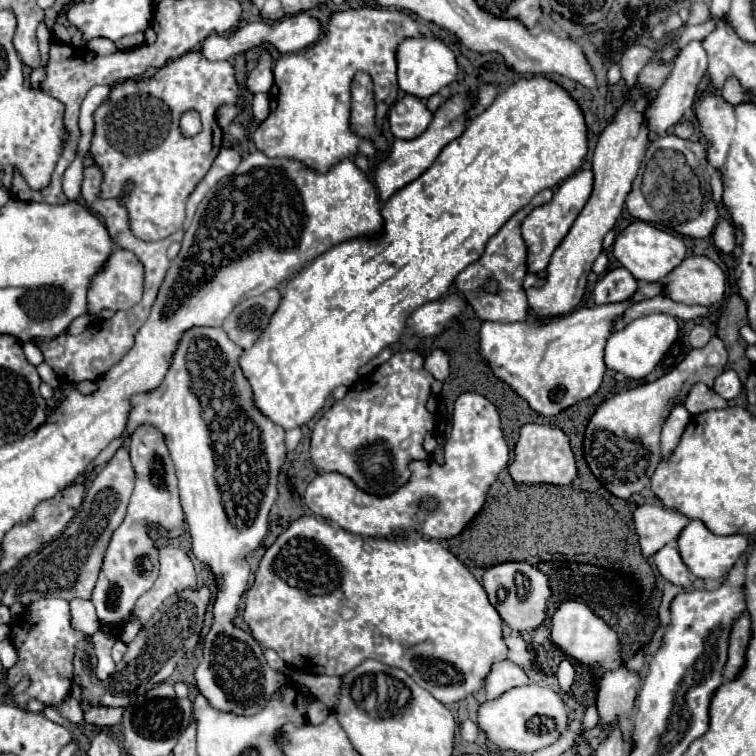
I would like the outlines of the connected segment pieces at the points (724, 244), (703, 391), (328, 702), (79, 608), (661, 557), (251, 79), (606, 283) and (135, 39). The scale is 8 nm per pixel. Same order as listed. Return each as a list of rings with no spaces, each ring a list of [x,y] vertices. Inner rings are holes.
[[[721,220],[715,227],[715,246],[723,254],[731,254],[735,248],[735,228],[733,222]]]
[[[699,382],[699,384],[695,384],[695,386],[691,388],[691,392],[689,392],[687,400],[685,400],[685,408],[687,408],[687,412],[689,412],[691,416],[697,416],[697,414],[703,414],[703,412],[713,410],[713,408],[717,406],[717,400],[721,400],[721,404],[727,406],[727,402],[725,402],[721,396],[719,396],[719,398],[715,398],[715,396],[717,396],[717,394],[715,394],[707,384]]]
[[[293,672],[291,680],[295,684],[303,684],[311,690],[311,694],[321,700],[329,710],[337,708],[337,692],[341,692],[341,678],[339,676],[317,676],[309,672]]]
[[[73,600],[71,602],[71,624],[79,632],[93,634],[99,628],[99,620],[95,616],[95,606],[93,602],[85,600]]]
[[[667,544],[663,546],[657,554],[655,554],[655,566],[657,570],[661,572],[661,576],[675,584],[675,586],[681,586],[681,588],[691,588],[695,578],[693,574],[687,570],[687,566],[683,564],[681,556],[679,556],[679,550],[675,544]]]
[[[263,52],[259,58],[257,68],[247,76],[245,88],[249,92],[269,92],[273,86],[273,70],[271,70],[271,56],[269,52]]]
[[[613,268],[605,272],[599,282],[593,288],[593,300],[595,304],[611,304],[611,302],[623,302],[629,296],[633,296],[637,290],[637,280],[631,276],[625,268]]]
[[[141,32],[133,34],[133,36],[125,36],[125,38],[121,38],[121,40],[115,42],[115,46],[119,50],[129,50],[129,48],[135,48],[135,46],[141,46],[141,44],[143,44],[143,34]]]

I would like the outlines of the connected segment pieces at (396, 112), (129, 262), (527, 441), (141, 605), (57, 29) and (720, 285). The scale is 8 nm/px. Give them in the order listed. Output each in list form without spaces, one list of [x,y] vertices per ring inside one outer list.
[[[405,94],[389,110],[391,134],[399,140],[413,140],[425,132],[433,114],[425,108],[423,100]]]
[[[117,246],[105,268],[91,280],[87,294],[89,314],[97,314],[103,308],[129,310],[141,300],[141,294],[143,264],[133,256],[133,252],[125,252]]]
[[[525,424],[521,428],[519,442],[515,446],[515,460],[509,466],[509,474],[517,484],[529,482],[551,482],[551,484],[571,484],[577,476],[575,458],[569,446],[569,438],[553,426],[541,426],[541,424]]]
[[[161,546],[159,562],[161,562],[161,570],[159,570],[157,582],[153,584],[153,588],[149,592],[145,592],[137,600],[135,610],[133,610],[139,616],[141,624],[145,624],[153,616],[153,612],[159,608],[159,604],[163,604],[163,600],[167,596],[197,584],[195,568],[191,564],[189,556],[181,548]]]
[[[53,24],[51,26],[51,34],[53,34],[53,38],[57,40],[57,42],[63,42],[63,44],[69,44],[71,42],[71,34],[69,34],[69,30],[63,26],[63,24]]]
[[[691,256],[667,276],[665,294],[681,304],[711,306],[725,296],[725,274],[713,260]]]

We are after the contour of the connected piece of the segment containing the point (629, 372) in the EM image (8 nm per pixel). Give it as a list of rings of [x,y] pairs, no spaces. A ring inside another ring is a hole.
[[[667,314],[641,316],[641,318],[633,320],[633,322],[629,322],[621,332],[615,332],[607,340],[607,346],[605,346],[605,364],[607,364],[607,368],[611,368],[615,372],[621,372],[627,378],[641,380],[649,372],[655,370],[655,366],[659,364],[659,360],[663,358],[663,354],[677,340],[677,336],[679,336],[679,326],[677,326],[677,320],[673,316],[667,316]]]

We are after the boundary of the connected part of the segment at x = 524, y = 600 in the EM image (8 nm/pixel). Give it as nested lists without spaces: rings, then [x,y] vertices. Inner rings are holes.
[[[503,562],[497,566],[491,566],[483,574],[483,586],[489,594],[491,604],[499,610],[503,622],[515,630],[533,630],[537,628],[547,614],[547,600],[551,598],[551,588],[549,588],[549,578],[535,566],[527,562]],[[507,588],[507,598],[503,602],[497,600],[497,590]]]

